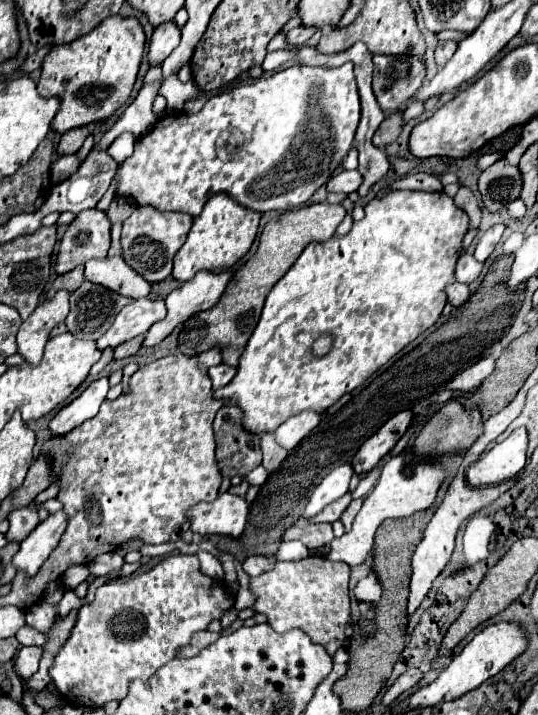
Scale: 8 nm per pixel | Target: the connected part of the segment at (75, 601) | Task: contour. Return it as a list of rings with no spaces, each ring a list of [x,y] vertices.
[[[65,591],[65,595],[63,595],[63,599],[59,601],[59,615],[67,615],[71,609],[79,609],[79,607],[83,607],[85,603],[89,603],[91,599],[93,599],[93,595],[95,593],[87,593],[87,597],[85,599],[79,599],[73,591]]]

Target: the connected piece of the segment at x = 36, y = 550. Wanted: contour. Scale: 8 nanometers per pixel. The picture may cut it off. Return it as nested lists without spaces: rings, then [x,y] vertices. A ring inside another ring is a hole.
[[[63,511],[49,515],[43,523],[39,523],[29,537],[21,543],[19,553],[13,557],[13,565],[17,571],[23,571],[27,577],[33,577],[41,565],[47,561],[49,553],[61,539],[61,533],[67,527],[67,519]]]

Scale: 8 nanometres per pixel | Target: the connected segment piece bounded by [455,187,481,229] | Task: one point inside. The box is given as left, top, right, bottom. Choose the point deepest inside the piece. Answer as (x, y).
(464, 198)

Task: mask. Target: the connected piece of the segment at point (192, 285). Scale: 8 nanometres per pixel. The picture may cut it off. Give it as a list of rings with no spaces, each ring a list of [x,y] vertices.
[[[223,269],[219,273],[209,273],[209,271],[199,271],[191,281],[185,281],[181,283],[181,287],[177,287],[175,291],[171,291],[167,297],[165,297],[165,305],[167,305],[167,317],[159,323],[155,323],[147,335],[145,335],[145,341],[143,341],[143,347],[153,347],[157,343],[161,343],[179,323],[187,321],[191,315],[199,313],[199,311],[205,311],[205,309],[211,309],[223,295],[229,279],[231,279],[231,269]]]

